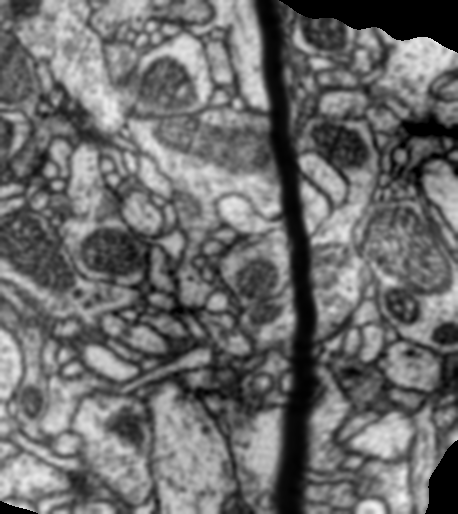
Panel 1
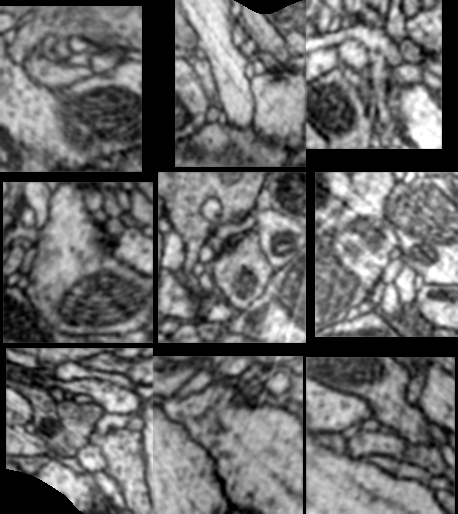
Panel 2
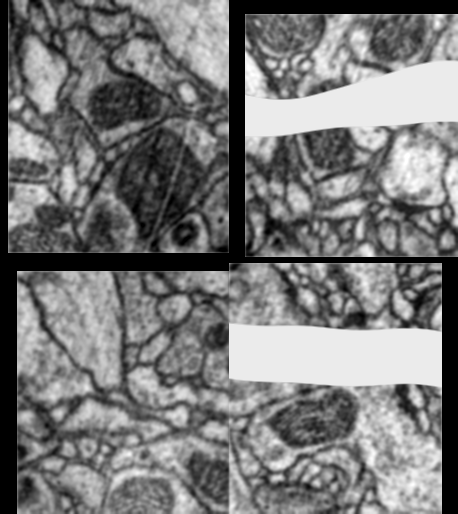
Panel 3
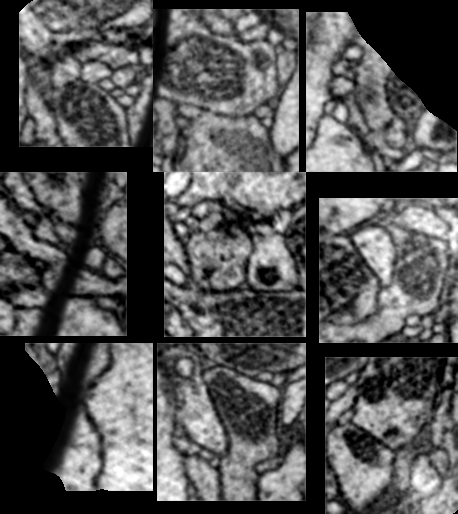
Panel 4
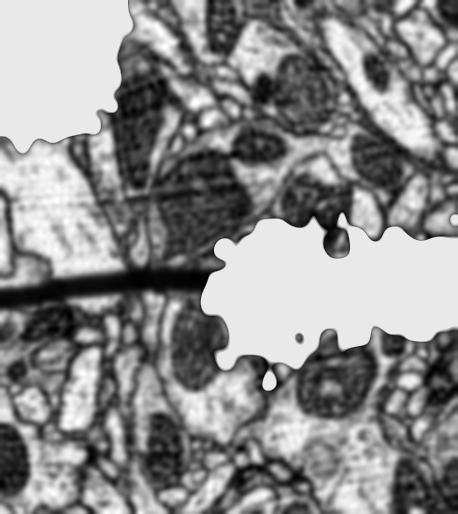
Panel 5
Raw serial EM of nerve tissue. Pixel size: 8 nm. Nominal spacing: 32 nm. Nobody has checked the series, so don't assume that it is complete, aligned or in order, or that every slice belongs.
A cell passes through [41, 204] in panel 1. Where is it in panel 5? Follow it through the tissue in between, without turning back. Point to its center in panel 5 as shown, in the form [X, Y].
[213, 459]

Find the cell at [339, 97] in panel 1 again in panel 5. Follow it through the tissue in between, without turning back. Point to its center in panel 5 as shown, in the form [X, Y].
[411, 204]

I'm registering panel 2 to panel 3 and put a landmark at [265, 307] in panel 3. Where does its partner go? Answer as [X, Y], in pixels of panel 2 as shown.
[188, 193]

